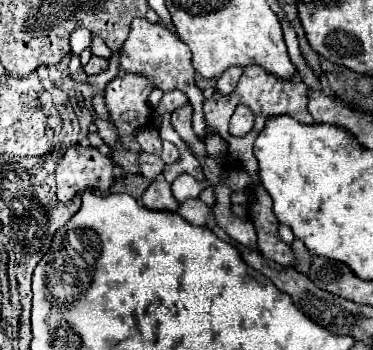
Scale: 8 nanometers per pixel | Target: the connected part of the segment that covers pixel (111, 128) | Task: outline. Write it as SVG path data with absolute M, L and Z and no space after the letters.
M92 112L92 118L94 118L94 124L98 126L100 138L102 138L110 148L114 148L114 146L116 146L116 140L118 140L118 136L116 136L116 126L114 126L110 120L100 118L96 112Z

